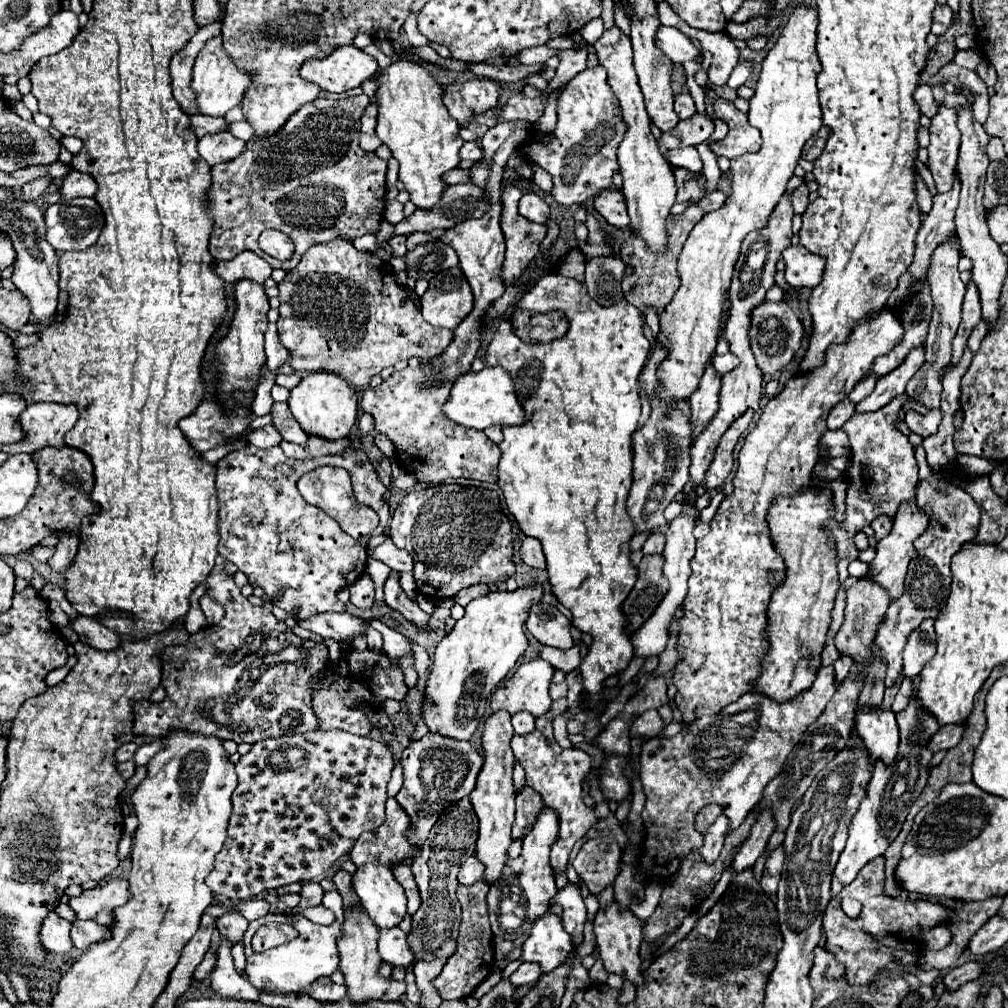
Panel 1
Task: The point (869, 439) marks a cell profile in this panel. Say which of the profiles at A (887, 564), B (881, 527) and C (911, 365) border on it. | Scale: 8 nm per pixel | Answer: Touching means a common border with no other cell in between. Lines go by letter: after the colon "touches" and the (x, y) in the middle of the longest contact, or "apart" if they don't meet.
A: touches (901, 504)
B: touches (879, 516)
C: touches (882, 407)

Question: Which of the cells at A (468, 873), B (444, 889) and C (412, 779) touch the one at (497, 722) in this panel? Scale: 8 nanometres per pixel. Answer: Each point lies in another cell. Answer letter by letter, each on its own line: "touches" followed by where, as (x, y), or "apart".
A: touches (482, 864)
B: touches (477, 823)
C: touches (477, 776)

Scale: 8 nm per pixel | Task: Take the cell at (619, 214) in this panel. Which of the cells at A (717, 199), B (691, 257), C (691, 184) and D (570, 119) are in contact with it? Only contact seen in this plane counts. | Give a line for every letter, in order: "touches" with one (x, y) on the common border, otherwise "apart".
A: apart
B: apart
C: apart
D: touches (600, 192)

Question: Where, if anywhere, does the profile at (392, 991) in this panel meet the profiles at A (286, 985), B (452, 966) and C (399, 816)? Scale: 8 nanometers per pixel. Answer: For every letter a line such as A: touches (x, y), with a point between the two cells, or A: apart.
A: touches (338, 938)
B: apart
C: touches (369, 916)

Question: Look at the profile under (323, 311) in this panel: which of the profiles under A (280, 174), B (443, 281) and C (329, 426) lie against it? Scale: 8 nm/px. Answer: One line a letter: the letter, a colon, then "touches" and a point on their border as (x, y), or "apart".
A: touches (317, 244)
B: touches (432, 324)
C: touches (334, 374)

